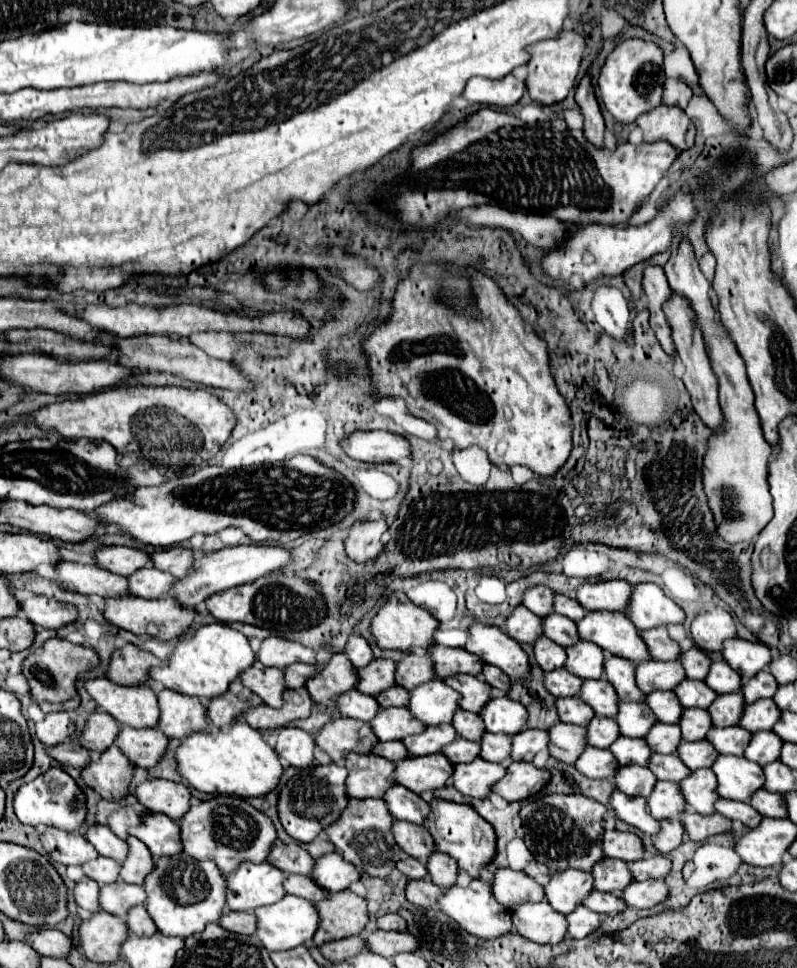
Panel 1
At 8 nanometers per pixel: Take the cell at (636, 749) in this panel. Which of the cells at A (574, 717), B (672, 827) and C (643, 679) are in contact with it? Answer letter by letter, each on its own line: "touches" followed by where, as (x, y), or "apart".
A: apart
B: apart
C: apart

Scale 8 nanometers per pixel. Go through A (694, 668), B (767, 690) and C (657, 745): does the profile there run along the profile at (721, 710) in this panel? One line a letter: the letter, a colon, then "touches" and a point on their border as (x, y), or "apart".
A: apart
B: touches (742, 696)
C: apart

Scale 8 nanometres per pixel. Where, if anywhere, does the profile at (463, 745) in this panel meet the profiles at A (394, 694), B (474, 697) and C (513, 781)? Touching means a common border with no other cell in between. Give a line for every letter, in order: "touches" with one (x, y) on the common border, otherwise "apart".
A: apart
B: apart
C: apart

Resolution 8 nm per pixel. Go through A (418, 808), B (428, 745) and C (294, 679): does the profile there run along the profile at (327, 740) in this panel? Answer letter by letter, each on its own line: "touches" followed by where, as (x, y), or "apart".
A: apart
B: apart
C: apart

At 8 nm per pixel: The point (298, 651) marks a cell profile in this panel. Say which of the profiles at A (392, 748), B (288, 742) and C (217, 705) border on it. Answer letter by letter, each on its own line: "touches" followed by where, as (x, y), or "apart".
A: apart
B: apart
C: apart

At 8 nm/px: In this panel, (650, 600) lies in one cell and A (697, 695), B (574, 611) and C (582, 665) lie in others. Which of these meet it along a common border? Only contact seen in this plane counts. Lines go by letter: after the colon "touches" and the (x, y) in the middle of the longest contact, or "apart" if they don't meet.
A: apart
B: apart
C: apart

